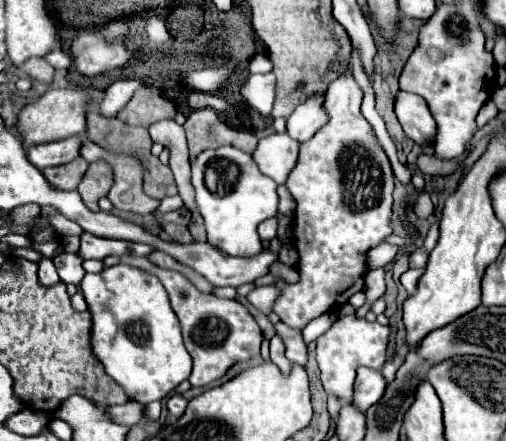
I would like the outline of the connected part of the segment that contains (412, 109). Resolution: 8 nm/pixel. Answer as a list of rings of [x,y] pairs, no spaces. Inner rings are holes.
[[[398,92],[394,112],[406,132],[416,144],[430,144],[434,140],[434,118],[420,96]]]

